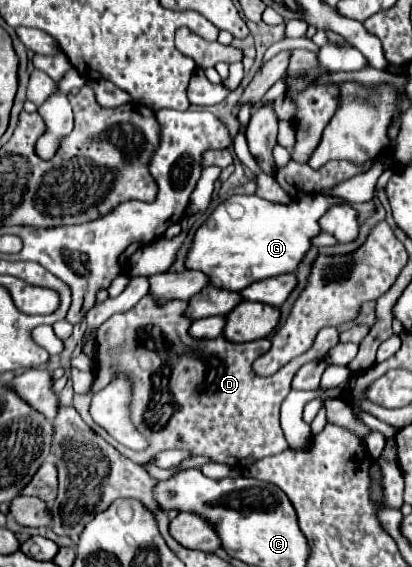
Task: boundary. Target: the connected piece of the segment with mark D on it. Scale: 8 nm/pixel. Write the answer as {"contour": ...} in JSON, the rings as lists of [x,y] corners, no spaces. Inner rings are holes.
{"contour":[[[145,295],[133,309],[109,317],[97,333],[97,363],[91,391],[85,395],[75,395],[73,407],[81,419],[87,419],[87,425],[99,431],[107,443],[115,445],[125,457],[139,465],[149,463],[159,451],[167,449],[189,451],[191,457],[209,457],[215,463],[225,463],[235,469],[247,469],[263,457],[279,455],[287,445],[279,425],[279,409],[291,391],[291,379],[301,365],[315,359],[325,359],[329,349],[339,343],[339,331],[335,327],[323,327],[307,353],[299,355],[295,361],[289,361],[271,377],[257,377],[251,369],[260,348],[260,344],[255,342],[263,342],[264,352],[270,349],[269,338],[249,343],[229,343],[223,337],[193,341],[187,333],[191,321],[183,315],[185,307],[187,303],[167,303],[159,307],[149,295]],[[117,373],[131,379],[131,421],[149,441],[149,447],[143,451],[133,451],[121,443],[115,443],[115,439],[93,423],[89,415],[91,393],[107,387]]]}

